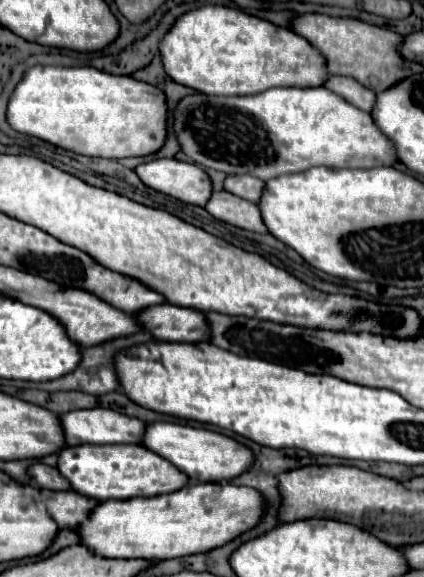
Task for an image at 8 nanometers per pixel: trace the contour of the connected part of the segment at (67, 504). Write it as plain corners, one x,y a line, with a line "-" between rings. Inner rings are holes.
47,490
45,510
61,528
75,528
75,524
97,504
97,500
81,496
73,490

